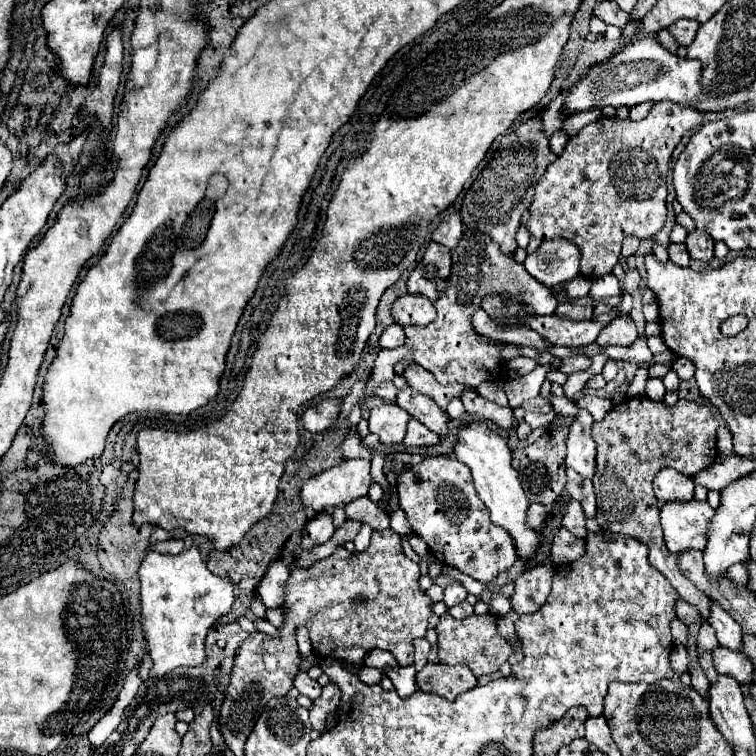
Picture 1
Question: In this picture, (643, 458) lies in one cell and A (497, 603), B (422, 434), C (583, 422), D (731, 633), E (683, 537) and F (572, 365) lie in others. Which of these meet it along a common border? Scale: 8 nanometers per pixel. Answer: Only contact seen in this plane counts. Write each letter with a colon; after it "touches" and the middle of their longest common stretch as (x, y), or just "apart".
A: apart
B: apart
C: touches (595, 448)
D: touches (709, 609)
E: touches (663, 537)
F: apart

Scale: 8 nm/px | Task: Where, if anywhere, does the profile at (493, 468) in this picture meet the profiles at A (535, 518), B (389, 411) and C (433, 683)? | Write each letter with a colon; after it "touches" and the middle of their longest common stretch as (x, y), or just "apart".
A: touches (528, 522)
B: apart
C: apart

